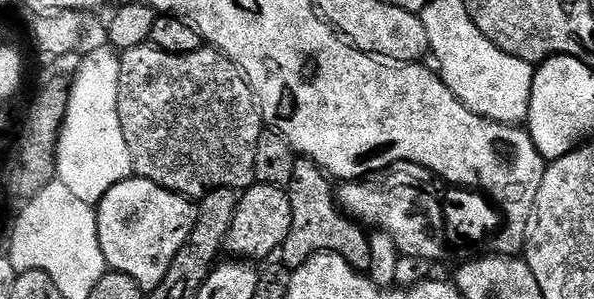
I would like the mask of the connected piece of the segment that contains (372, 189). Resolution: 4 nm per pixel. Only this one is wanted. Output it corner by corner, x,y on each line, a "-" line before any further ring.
397,168
382,176
340,183
335,190
338,206
354,221
390,234
402,257
439,260
445,249
442,203
413,185
405,170

